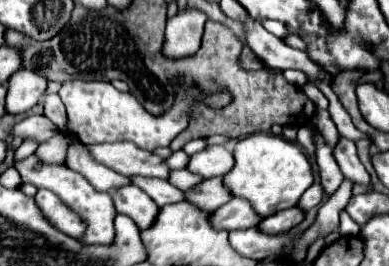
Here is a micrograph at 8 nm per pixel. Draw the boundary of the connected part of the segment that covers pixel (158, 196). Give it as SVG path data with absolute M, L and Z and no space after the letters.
M133 175L131 183L137 185L141 191L145 191L159 207L163 207L167 203L183 201L183 191L175 189L165 179L153 179L153 177L137 177L137 175Z

